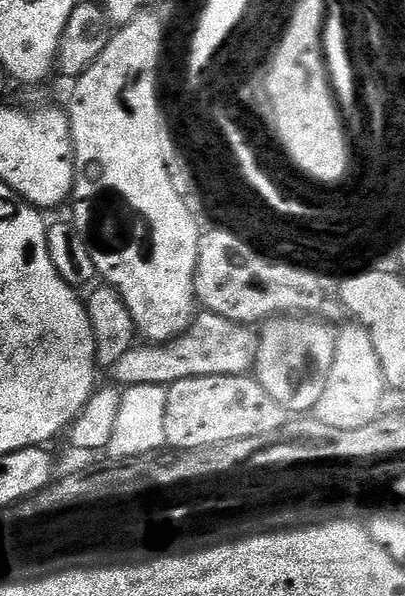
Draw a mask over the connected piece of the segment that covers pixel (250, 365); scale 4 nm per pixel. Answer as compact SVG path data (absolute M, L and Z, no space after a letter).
M207 311L197 312L196 320L192 322L192 326L187 329L181 337L175 337L172 341L165 341L163 343L137 343L132 346L130 351L126 351L126 355L122 355L122 359L118 359L118 363L110 370L111 376L116 376L115 384L120 387L127 387L130 385L163 385L165 387L172 386L175 381L185 381L191 377L238 377L241 375L248 375L253 372L254 366L258 361L258 337L255 332L247 325L240 325L237 321L230 319L222 319L222 315L214 315Z

